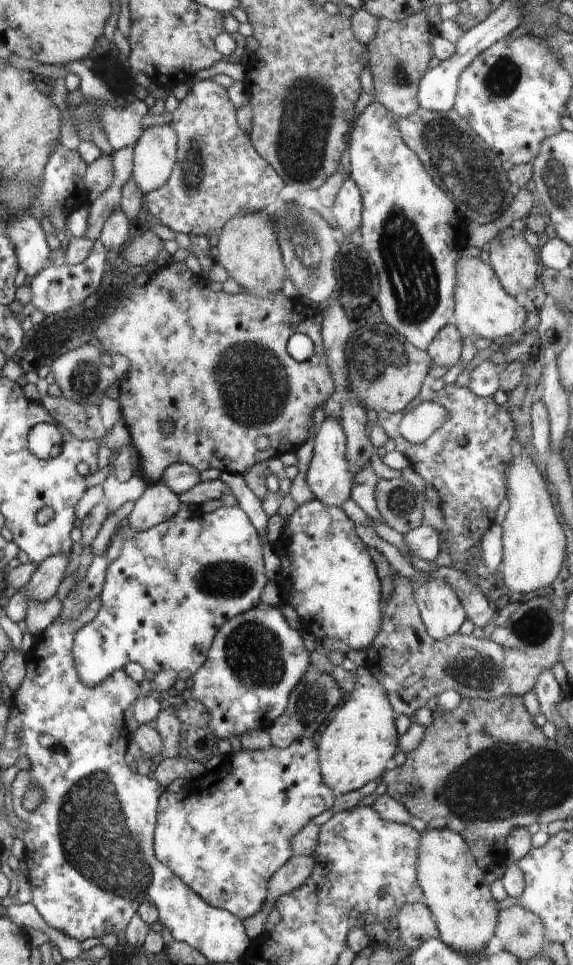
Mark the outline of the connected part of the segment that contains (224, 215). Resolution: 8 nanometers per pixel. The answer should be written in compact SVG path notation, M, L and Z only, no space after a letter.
M214 80L196 81L172 114L171 125L177 138L176 163L166 185L144 198L144 207L175 233L206 236L208 232L214 232L217 236L230 218L246 212L269 210L285 186L272 166L255 152L249 136L238 126L237 109L228 100L227 91Z

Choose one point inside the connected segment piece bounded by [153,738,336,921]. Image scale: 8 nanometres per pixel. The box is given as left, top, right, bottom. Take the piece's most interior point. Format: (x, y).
(224, 834)

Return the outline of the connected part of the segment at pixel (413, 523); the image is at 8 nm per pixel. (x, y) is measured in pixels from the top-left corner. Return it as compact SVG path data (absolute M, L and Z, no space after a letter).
M402 477L396 480L378 478L374 496L382 521L403 536L425 522L423 506L427 497Z

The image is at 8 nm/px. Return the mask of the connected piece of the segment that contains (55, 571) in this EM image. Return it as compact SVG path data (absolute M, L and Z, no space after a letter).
M58 554L57 557L50 557L38 565L26 585L27 596L42 603L50 600L57 594L60 583L65 579L64 574L69 563L70 554Z

